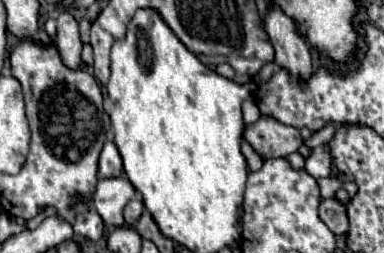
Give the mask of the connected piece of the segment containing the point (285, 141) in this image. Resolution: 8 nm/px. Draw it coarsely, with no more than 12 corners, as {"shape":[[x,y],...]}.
{"shape":[[261,118],[245,140],[261,160],[285,158],[303,144],[297,128]]}

